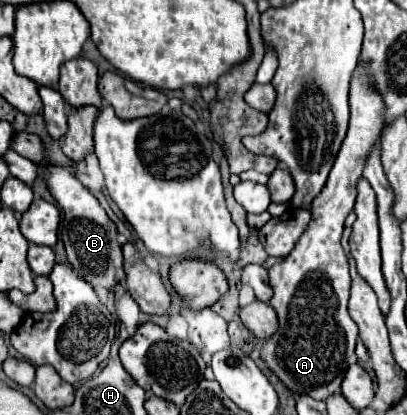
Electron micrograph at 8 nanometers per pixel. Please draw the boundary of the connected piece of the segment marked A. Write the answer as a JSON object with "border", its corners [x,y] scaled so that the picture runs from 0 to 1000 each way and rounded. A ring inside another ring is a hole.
{"border":[[[882,147],[867,171],[857,224],[857,316],[789,470],[769,480],[764,533],[725,600],[690,634],[661,648],[661,682],[676,701],[661,730],[686,759],[686,802],[656,817],[641,860],[720,947],[764,952],[769,961],[803,961],[828,947],[857,884],[853,870],[872,870],[872,822],[882,793],[853,749],[862,667],[853,619],[838,595],[838,566],[848,523],[862,513],[872,489],[877,436],[892,427],[897,383],[916,364],[936,325],[936,301],[946,296],[941,234],[916,200],[897,190],[897,161],[902,157]]]}

